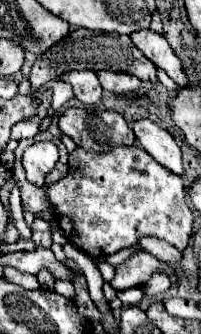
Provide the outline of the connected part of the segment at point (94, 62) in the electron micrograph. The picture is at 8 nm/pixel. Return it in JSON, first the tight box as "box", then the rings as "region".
{"box":[31,27,157,91],"region":[[[83,27],[71,29],[69,35],[65,39],[61,39],[59,43],[55,43],[49,51],[45,51],[45,55],[39,55],[31,67],[31,91],[39,91],[39,87],[43,87],[47,81],[51,79],[61,79],[63,73],[67,71],[83,71],[83,69],[91,69],[91,71],[123,71],[129,75],[139,77],[141,81],[149,81],[151,85],[157,81],[155,77],[155,65],[133,45],[133,41],[129,39],[129,35],[119,35],[119,33],[101,33],[101,31],[89,31]]]}

